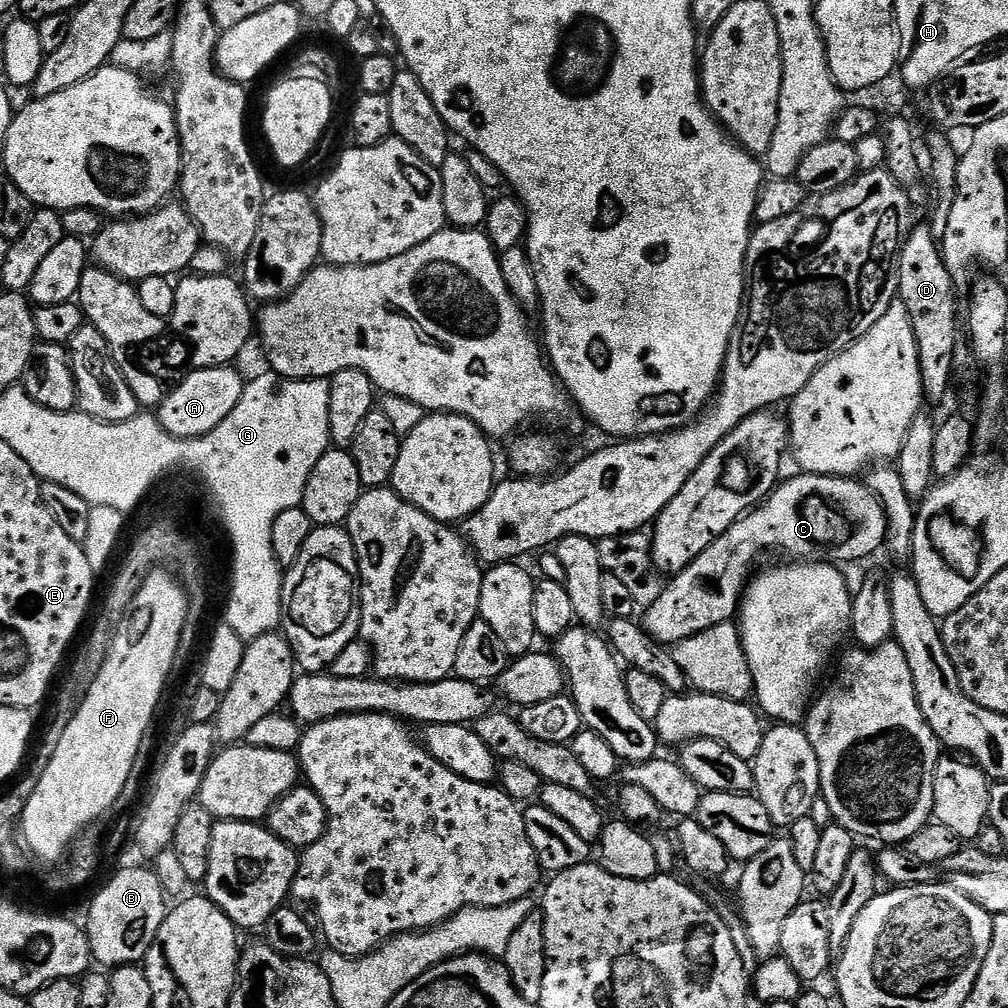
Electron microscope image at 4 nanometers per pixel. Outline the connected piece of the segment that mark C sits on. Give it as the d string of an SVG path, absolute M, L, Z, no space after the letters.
M813 472L792 476L788 481L777 483L771 494L760 501L751 512L726 530L686 570L671 577L665 583L661 596L643 613L642 627L649 636L663 646L675 646L719 624L727 624L737 615L746 585L757 571L760 559L767 552L781 552L781 557L796 562L835 562L837 565L852 564L864 560L885 547L888 538L888 515L882 502L866 485L847 476L819 476Z

